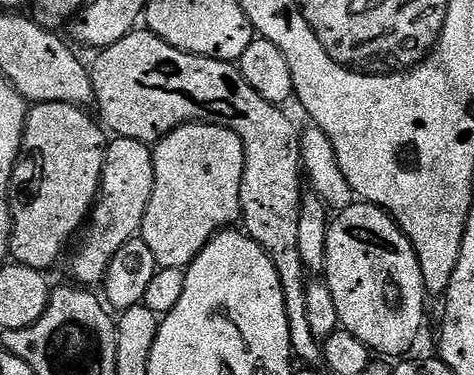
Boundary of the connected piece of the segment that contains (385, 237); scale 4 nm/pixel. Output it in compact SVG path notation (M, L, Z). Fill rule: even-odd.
M355 201L351 207L337 212L329 220L324 282L330 286L332 301L336 301L341 330L352 333L356 341L364 341L364 345L375 356L405 356L405 351L417 341L422 331L422 318L426 315L428 292L410 238L384 209L365 201Z

